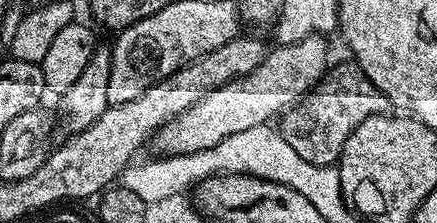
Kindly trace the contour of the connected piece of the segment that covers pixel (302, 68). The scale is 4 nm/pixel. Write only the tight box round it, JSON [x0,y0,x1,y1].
[154,35,328,157]

